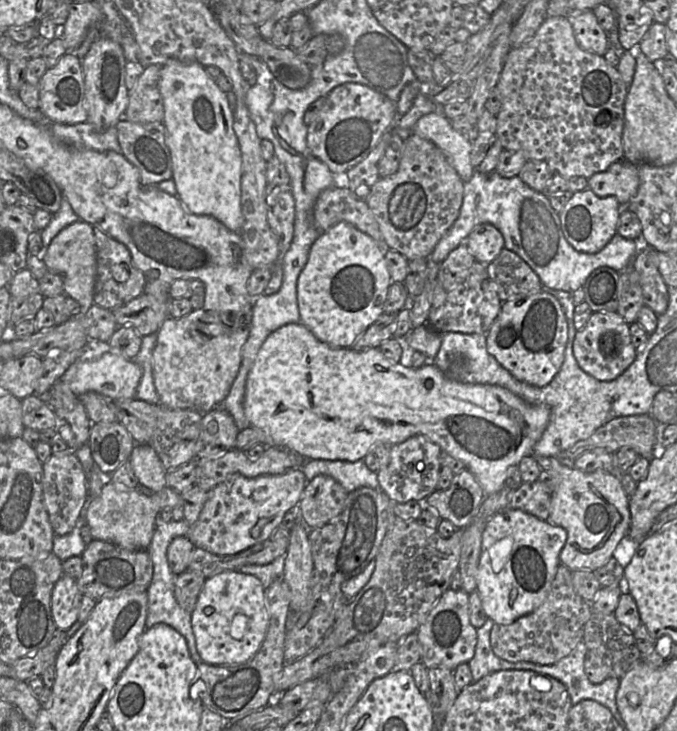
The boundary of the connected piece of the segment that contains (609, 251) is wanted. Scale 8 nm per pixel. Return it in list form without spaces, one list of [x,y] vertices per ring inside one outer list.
[[[475,171],[472,178],[464,183],[459,216],[435,246],[429,257],[430,261],[441,264],[454,249],[466,244],[472,230],[483,223],[494,225],[502,233],[504,248],[516,253],[531,267],[539,276],[543,288],[570,293],[583,287],[588,276],[597,268],[607,266],[622,272],[632,265],[640,249],[640,241],[627,239],[616,233],[597,253],[577,251],[566,240],[559,214],[551,206],[546,193],[532,189],[519,176],[505,178],[496,171]]]

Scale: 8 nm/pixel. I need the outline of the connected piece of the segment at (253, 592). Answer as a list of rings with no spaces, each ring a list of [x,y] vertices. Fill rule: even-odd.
[[[230,570],[206,579],[192,612],[192,628],[203,662],[211,665],[247,663],[260,650],[268,626],[265,588],[256,576]]]

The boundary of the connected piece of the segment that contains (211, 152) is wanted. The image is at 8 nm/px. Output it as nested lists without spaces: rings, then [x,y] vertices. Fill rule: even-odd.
[[[175,59],[161,66],[158,86],[163,100],[165,142],[170,151],[176,197],[192,214],[211,216],[228,230],[239,233],[244,223],[240,203],[242,160],[227,94],[216,86],[202,65]]]

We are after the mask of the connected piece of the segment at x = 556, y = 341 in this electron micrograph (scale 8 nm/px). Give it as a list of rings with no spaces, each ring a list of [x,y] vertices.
[[[545,289],[503,302],[487,335],[487,351],[514,378],[535,387],[548,385],[560,370],[568,339],[568,324],[559,301]]]

